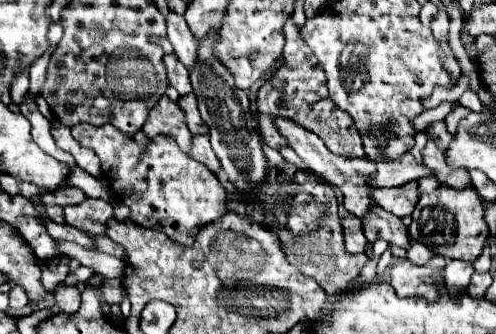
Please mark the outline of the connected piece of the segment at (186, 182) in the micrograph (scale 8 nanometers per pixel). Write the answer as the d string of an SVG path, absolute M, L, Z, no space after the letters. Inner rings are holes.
M76 124L72 136L80 146L96 152L108 188L112 194L120 194L122 202L130 208L130 218L140 226L164 232L170 240L190 246L202 226L228 212L226 190L220 180L204 164L184 154L170 136L148 138L142 130L126 136L110 124Z

